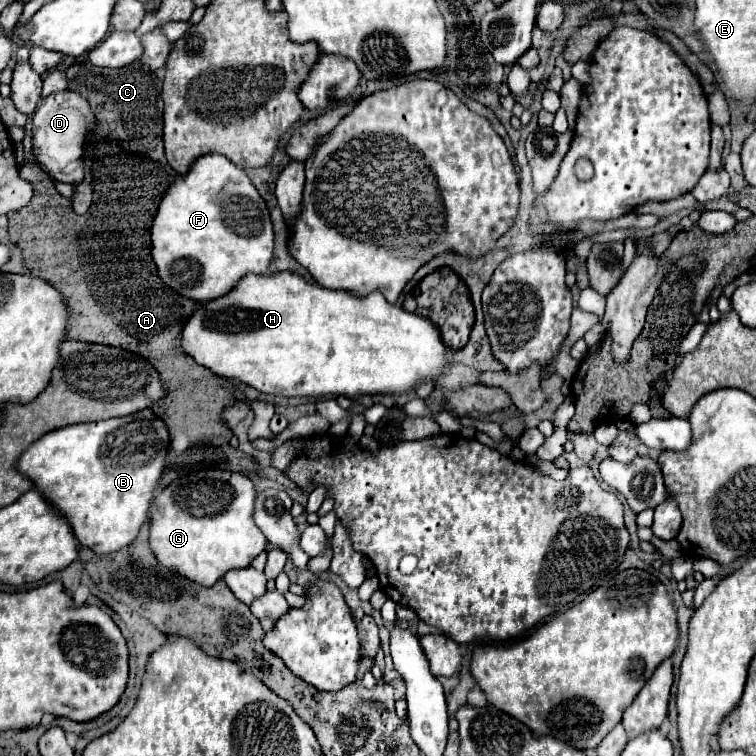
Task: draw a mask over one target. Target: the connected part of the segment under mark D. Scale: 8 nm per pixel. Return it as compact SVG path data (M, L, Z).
M60 91L54 95L48 95L40 101L36 113L34 113L34 125L32 125L32 153L36 161L48 171L54 179L64 183L78 183L84 179L84 167L82 167L82 145L86 141L88 127L94 123L94 113L86 99L72 91Z

